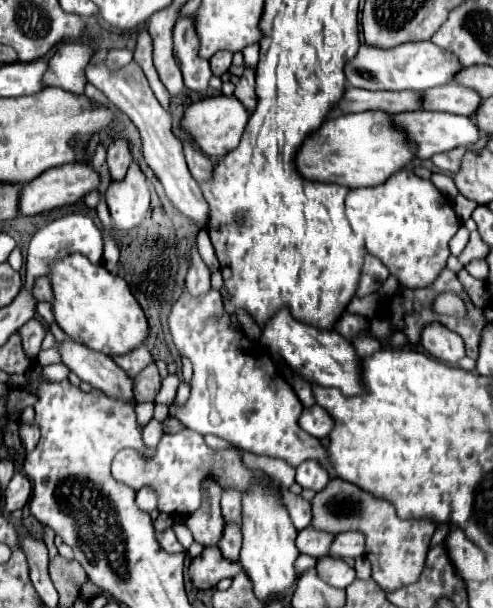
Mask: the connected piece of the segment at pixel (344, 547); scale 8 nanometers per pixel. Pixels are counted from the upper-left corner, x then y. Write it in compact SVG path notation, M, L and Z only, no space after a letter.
M358 531L338 533L330 545L330 557L360 557L364 553L364 535Z

